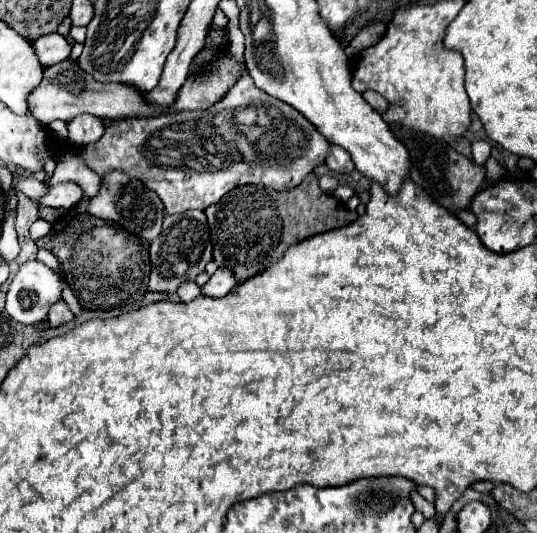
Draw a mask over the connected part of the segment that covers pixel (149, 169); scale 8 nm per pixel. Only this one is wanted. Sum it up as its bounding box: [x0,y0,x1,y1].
[73,74,331,214]

